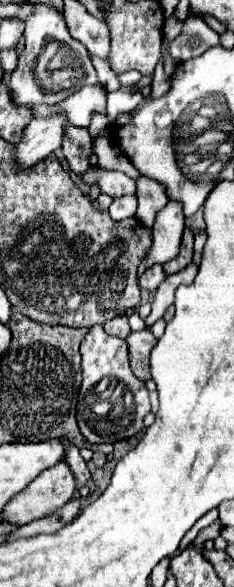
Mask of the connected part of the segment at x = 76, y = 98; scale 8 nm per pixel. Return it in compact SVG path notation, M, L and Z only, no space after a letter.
M101 85L81 87L77 93L73 93L71 97L67 97L57 105L35 105L31 111L33 117L49 117L55 113L63 113L71 125L87 129L93 113L107 115L105 95L107 95L105 87Z

